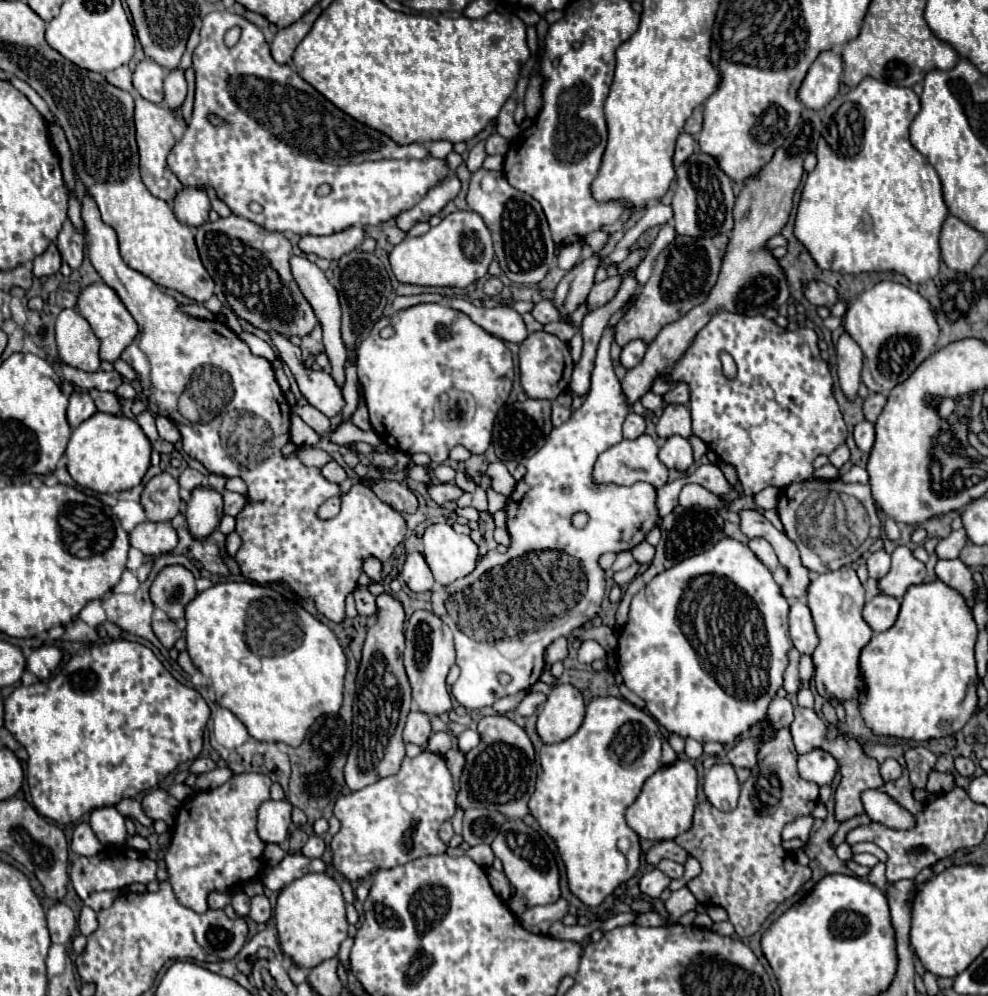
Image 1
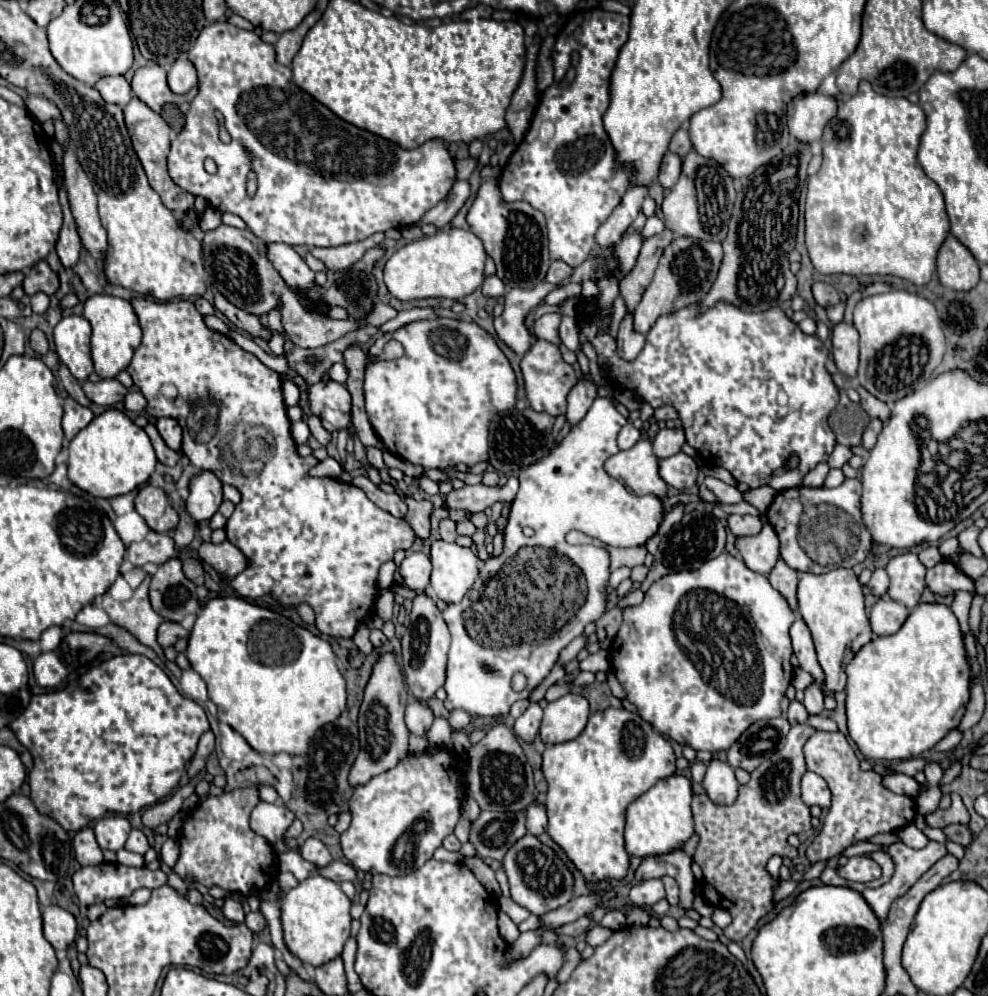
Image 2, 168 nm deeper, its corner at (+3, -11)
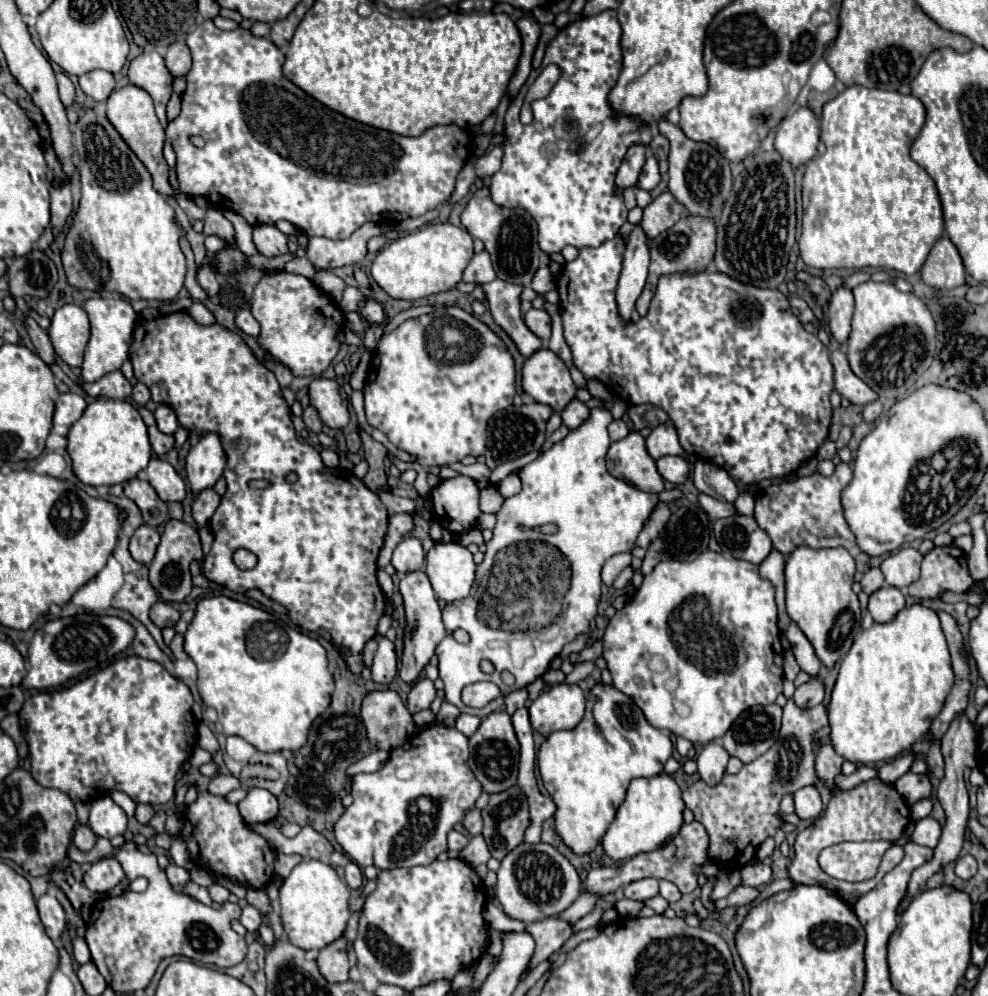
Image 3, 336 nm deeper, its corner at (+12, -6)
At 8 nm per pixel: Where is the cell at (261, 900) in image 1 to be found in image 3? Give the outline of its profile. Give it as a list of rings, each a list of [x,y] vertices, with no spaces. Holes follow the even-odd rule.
[[[247,904],[247,906],[243,908],[243,912],[241,912],[239,922],[241,922],[249,932],[257,932],[259,926],[261,926],[261,922],[263,922],[263,914],[261,914],[255,906]]]

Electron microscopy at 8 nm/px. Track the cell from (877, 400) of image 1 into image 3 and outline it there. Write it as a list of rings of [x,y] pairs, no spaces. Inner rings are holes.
[[[835,350],[831,354],[831,364],[835,368],[835,390],[841,396],[845,396],[849,402],[861,404],[861,406],[877,400],[877,394],[863,380],[859,380],[851,372],[849,362],[847,362],[847,356],[841,350]]]

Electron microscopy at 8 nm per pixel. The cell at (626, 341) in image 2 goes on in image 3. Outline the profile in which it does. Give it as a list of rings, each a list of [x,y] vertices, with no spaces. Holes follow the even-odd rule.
[[[637,224],[627,240],[621,278],[617,284],[617,308],[619,308],[619,316],[625,322],[631,320],[635,302],[645,288],[647,268],[649,268],[649,248],[643,230]]]

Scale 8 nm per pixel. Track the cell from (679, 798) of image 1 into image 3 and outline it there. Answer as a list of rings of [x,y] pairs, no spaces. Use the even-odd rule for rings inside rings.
[[[657,774],[653,778],[635,778],[629,784],[627,796],[617,810],[613,824],[603,836],[603,848],[613,860],[629,860],[641,852],[651,852],[667,844],[683,826],[685,804],[681,800],[681,790],[677,782],[667,774]]]

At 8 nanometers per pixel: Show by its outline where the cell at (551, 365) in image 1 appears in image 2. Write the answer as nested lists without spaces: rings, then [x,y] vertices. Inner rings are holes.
[[[538,339],[532,349],[522,357],[522,375],[524,375],[524,387],[526,387],[526,397],[528,403],[534,411],[546,411],[548,415],[556,417],[556,415],[564,415],[566,413],[566,395],[568,391],[576,385],[576,375],[572,365],[568,365],[562,355],[560,349],[548,341]]]

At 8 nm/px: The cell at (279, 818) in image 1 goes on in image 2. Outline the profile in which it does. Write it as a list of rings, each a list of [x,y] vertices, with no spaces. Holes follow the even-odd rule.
[[[260,801],[252,809],[250,827],[252,827],[252,831],[256,831],[258,835],[266,837],[274,845],[278,839],[284,837],[288,825],[292,821],[294,821],[294,813],[286,805]]]

